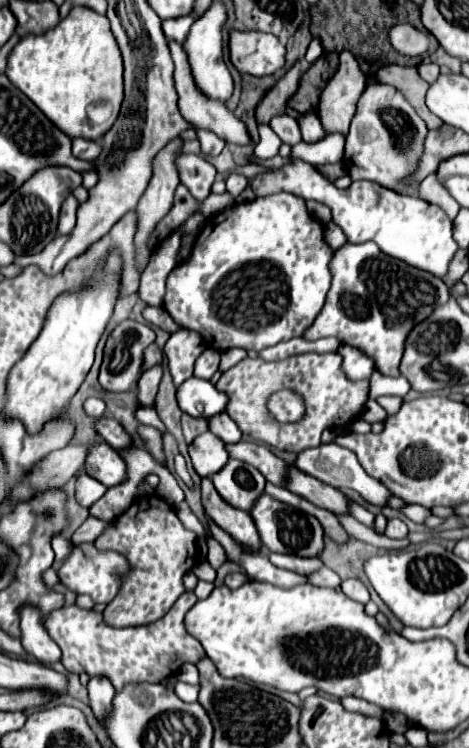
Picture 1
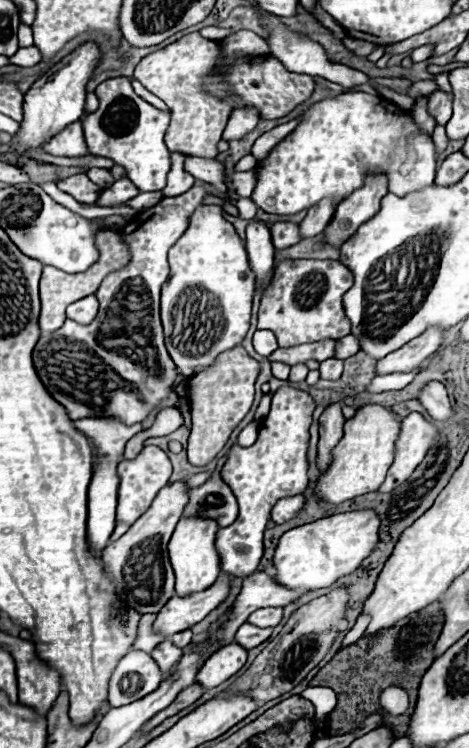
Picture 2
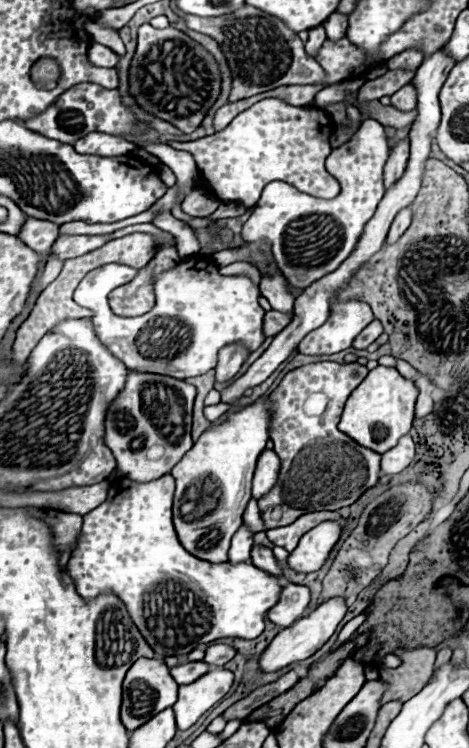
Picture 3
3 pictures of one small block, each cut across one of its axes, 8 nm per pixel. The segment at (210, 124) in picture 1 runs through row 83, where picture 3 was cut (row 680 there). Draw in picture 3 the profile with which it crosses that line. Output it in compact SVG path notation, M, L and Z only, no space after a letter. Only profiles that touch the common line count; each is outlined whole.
M184 662L184 664L172 666L170 674L178 684L190 684L190 682L198 680L202 674L206 674L208 670L212 670L212 668L206 662Z

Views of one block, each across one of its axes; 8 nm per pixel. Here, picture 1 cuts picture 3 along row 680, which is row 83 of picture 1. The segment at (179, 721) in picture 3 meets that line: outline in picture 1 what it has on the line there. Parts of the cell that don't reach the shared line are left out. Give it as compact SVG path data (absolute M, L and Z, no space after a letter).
M214 2L210 6L210 10L192 24L190 36L186 38L182 48L186 48L186 54L190 60L190 72L194 72L194 80L198 80L198 88L204 90L204 96L226 102L232 96L234 84L232 84L232 76L222 60L222 24L224 24L224 20L226 20L224 6L220 2Z

